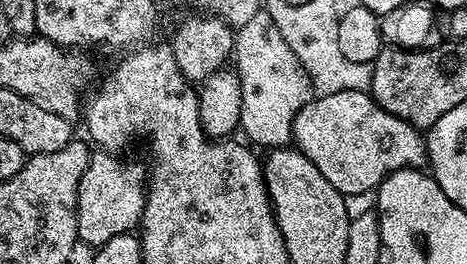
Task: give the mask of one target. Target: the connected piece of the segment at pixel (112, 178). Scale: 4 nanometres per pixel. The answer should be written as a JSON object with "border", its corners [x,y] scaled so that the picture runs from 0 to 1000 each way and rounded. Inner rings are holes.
{"border":[[[203,572],[171,674],[167,708],[167,905],[173,920],[208,932],[231,917],[248,886],[285,883],[298,860],[313,773],[306,701],[296,701],[270,655],[270,636],[244,591]]]}

